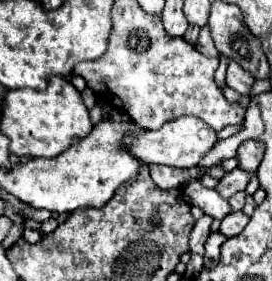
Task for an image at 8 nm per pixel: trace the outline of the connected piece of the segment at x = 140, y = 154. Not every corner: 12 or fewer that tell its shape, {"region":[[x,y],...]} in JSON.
{"region":[[197,117],[125,135],[145,165],[197,167],[217,133]]}

